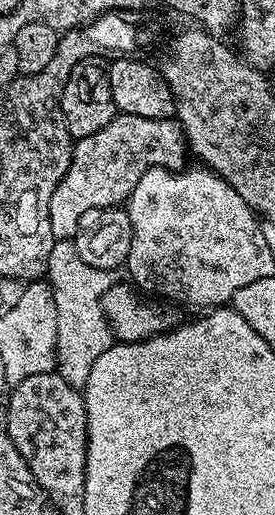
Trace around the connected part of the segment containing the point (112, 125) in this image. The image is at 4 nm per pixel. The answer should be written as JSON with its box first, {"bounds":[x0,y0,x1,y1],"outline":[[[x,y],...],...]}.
{"bounds":[50,114,189,241],"outline":[[[117,114],[98,130],[98,134],[90,134],[73,143],[70,166],[50,198],[50,230],[54,230],[57,241],[71,241],[80,229],[80,219],[86,210],[123,205],[148,168],[180,170],[189,156],[188,141],[175,119]]]}

